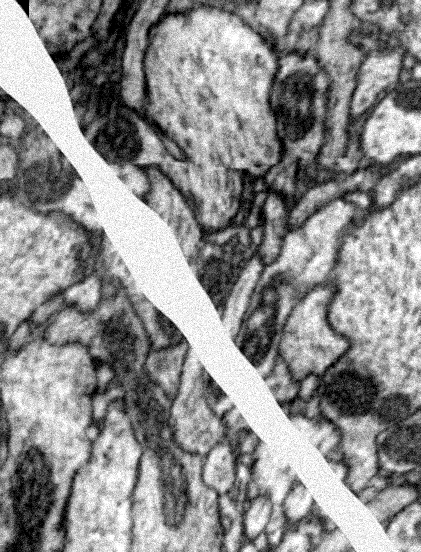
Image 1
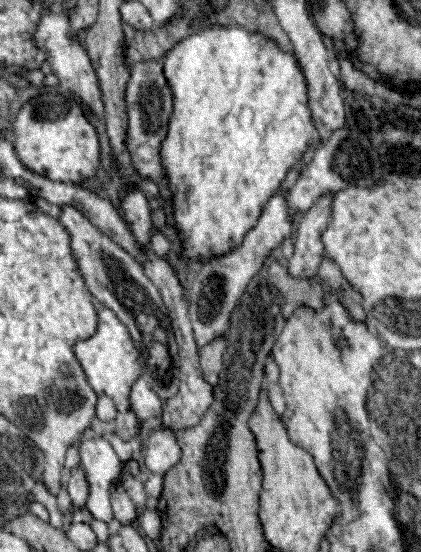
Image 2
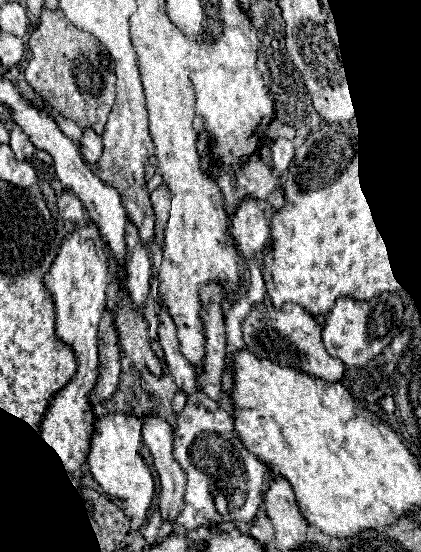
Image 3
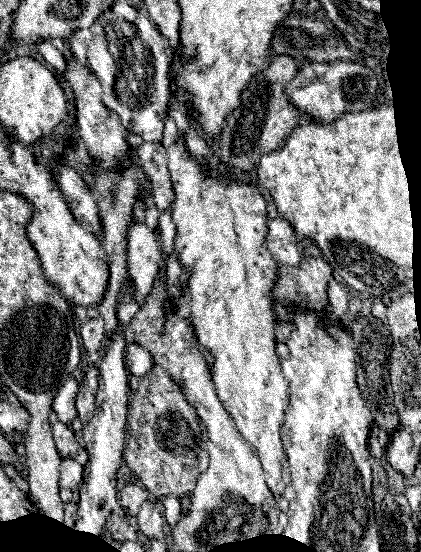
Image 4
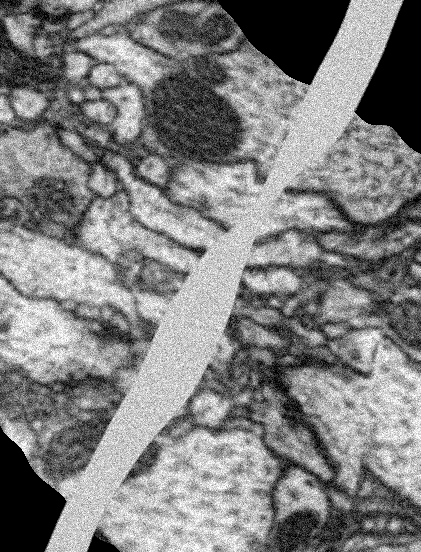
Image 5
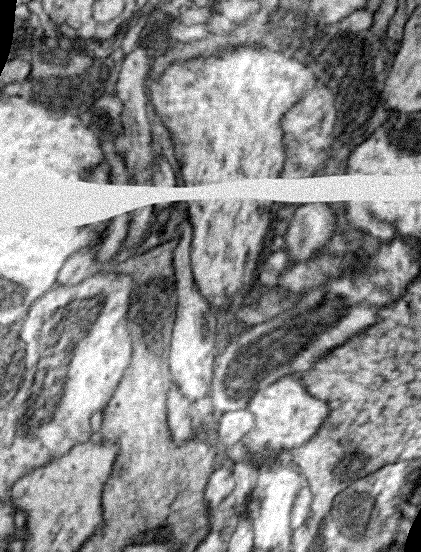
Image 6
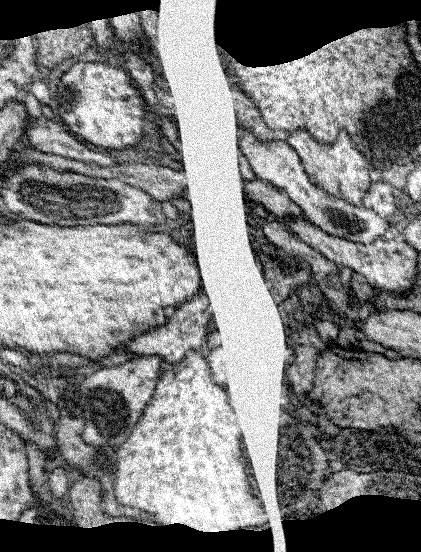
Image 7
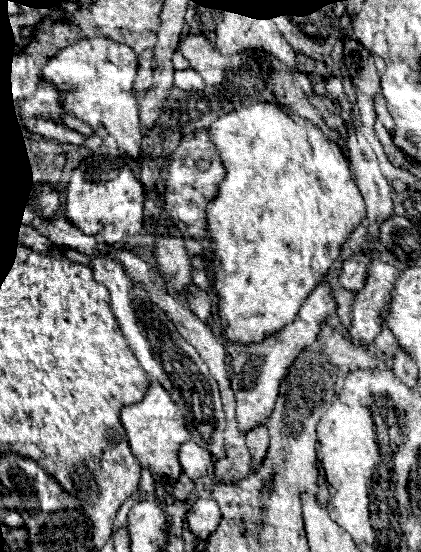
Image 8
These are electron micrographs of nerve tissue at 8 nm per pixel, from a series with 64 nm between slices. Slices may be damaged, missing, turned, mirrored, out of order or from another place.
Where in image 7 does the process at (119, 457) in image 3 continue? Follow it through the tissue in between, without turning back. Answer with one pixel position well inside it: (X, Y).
(103, 105)

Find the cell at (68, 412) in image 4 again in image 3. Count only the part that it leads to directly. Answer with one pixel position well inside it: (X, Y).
(24, 173)

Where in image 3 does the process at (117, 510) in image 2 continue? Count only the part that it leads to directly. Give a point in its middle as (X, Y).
(23, 147)

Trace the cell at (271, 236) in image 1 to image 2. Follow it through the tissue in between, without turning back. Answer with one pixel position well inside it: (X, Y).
(136, 211)

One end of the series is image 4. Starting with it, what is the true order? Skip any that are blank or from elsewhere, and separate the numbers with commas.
4, 3, 5, 7, 1, 2, 8, 6

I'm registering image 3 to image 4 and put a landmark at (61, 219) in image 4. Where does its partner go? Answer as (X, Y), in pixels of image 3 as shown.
(89, 334)

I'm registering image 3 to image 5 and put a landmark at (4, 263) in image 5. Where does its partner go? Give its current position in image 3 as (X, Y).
(167, 27)

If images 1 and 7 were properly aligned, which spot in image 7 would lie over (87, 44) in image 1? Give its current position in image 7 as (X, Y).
(22, 427)

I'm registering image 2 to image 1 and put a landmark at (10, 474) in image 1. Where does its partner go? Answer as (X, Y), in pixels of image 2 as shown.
(371, 453)

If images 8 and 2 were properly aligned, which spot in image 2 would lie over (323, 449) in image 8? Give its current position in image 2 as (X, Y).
(277, 377)

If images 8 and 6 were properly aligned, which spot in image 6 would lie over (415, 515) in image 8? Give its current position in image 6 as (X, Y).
(7, 404)

